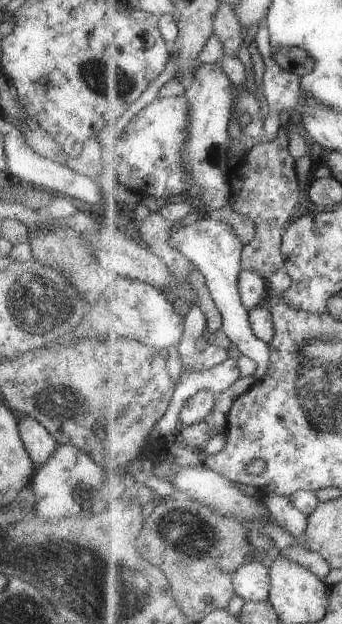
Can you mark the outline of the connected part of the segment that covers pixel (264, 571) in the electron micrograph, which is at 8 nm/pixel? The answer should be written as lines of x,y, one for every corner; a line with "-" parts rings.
258,561
246,563
235,574
236,594
245,601
269,601
271,579
268,567

